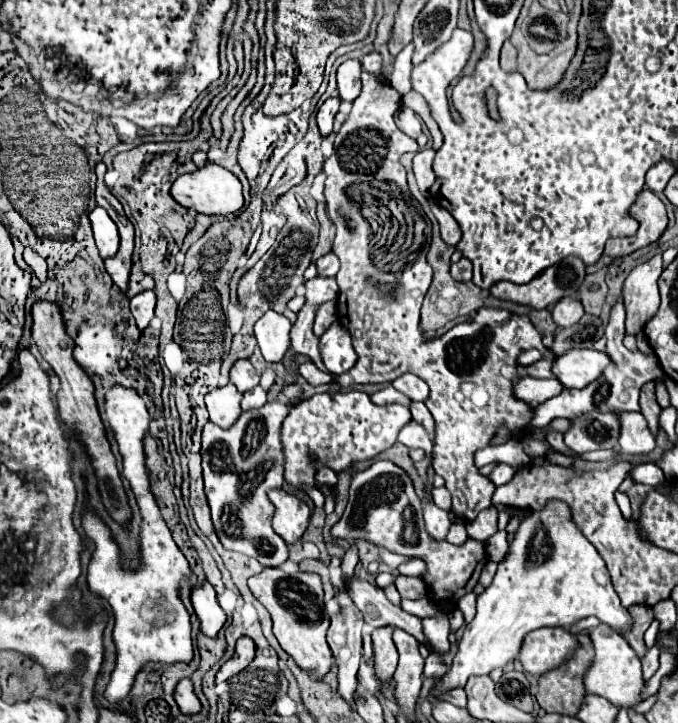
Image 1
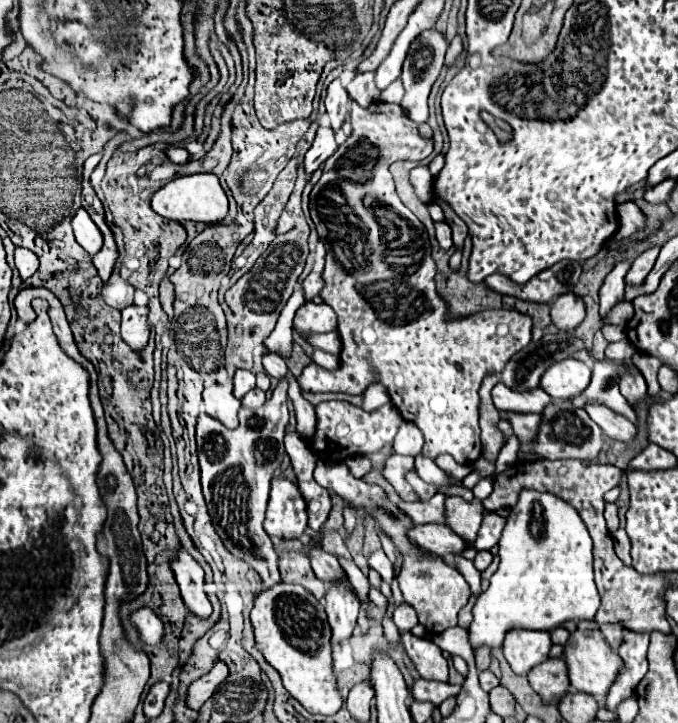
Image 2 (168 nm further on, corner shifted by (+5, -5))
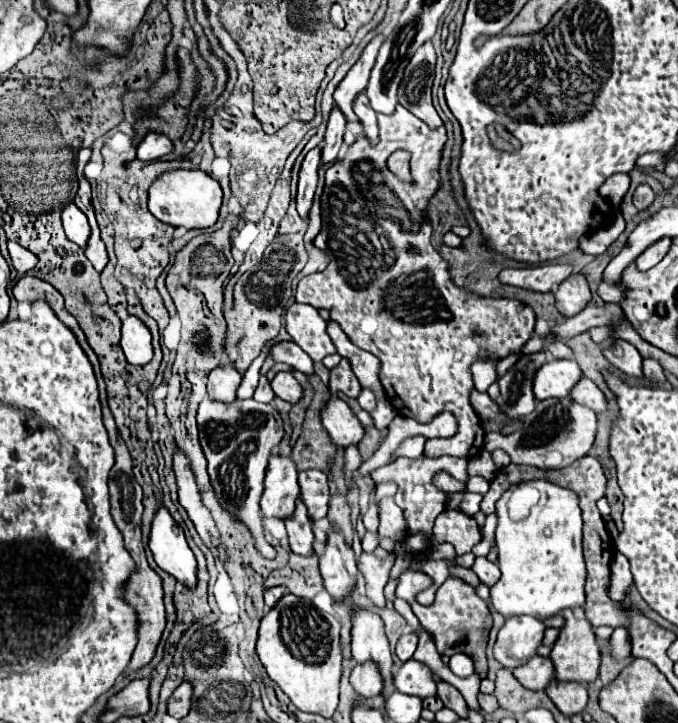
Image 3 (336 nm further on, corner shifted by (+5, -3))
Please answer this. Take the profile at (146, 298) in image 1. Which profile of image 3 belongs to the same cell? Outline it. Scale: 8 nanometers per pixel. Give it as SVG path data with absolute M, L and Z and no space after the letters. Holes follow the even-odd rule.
M128 315L122 321L122 341L120 341L126 359L132 365L146 365L152 359L150 329L134 315Z

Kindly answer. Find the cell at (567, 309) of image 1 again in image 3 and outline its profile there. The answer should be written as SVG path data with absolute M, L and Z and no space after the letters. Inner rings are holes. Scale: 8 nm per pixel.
M570 275L556 291L556 309L564 317L574 317L590 303L590 289L582 275Z

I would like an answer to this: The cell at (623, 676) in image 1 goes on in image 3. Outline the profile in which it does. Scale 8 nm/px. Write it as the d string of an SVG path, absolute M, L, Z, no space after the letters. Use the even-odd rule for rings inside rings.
M564 609L562 615L564 615L566 623L564 623L556 643L552 645L552 653L550 653L550 659L552 659L554 669L556 669L556 679L558 681L574 681L574 683L588 685L588 683L596 681L600 661L602 661L596 635L592 631L592 625L586 621L584 613L576 615L574 609Z

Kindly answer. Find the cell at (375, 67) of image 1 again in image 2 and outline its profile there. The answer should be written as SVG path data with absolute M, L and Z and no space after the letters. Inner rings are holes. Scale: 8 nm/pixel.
M362 73L356 75L348 85L346 93L350 95L352 101L356 101L360 107L370 107L374 101L380 99L380 91L374 85L374 73Z

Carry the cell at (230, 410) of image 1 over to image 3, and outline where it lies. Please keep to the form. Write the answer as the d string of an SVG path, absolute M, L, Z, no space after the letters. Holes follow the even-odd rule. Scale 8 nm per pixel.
M232 365L212 369L208 375L208 385L206 385L208 397L230 405L236 399L236 389L240 385L240 379L242 379L242 375Z

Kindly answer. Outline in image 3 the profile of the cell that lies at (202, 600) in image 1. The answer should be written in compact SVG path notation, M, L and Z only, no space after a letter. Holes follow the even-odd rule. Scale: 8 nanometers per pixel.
M162 507L154 521L150 533L150 551L160 569L174 575L184 587L196 585L196 557L186 543L184 531L176 525L172 515Z

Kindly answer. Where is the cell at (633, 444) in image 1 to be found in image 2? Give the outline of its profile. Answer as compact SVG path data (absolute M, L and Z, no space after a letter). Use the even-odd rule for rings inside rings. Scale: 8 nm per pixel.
M600 401L594 403L586 403L584 411L590 415L592 421L596 421L600 425L600 429L618 441L632 441L636 435L636 427L624 416L615 413L611 409L606 409L606 405L602 405Z

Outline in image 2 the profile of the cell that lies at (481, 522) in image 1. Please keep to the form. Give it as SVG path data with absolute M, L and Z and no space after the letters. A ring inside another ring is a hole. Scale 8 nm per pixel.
M426 523L426 525L416 525L410 529L408 539L418 543L416 547L430 551L434 555L448 555L448 553L460 553L468 549L470 545L458 537L448 525L444 523Z

